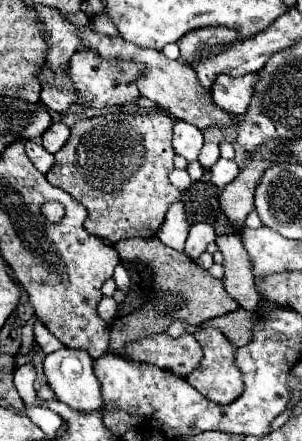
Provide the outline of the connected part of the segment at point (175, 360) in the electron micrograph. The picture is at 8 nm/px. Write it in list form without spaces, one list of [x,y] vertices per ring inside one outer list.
[[[166,331],[128,341],[124,347],[124,357],[134,361],[152,363],[178,377],[188,377],[203,359],[200,344],[192,334],[170,337]]]

